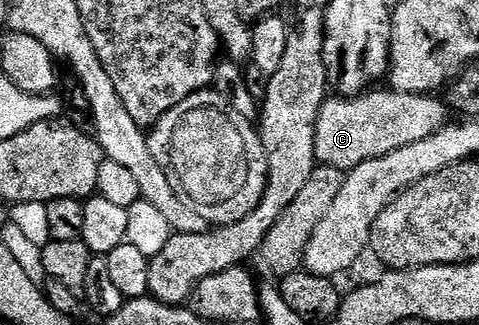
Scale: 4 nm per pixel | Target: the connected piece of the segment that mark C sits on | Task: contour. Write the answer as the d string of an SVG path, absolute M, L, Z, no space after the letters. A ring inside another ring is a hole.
M366 91L356 97L330 96L319 111L319 119L315 127L315 155L318 162L346 171L359 167L359 163L367 163L367 159L379 159L379 155L387 155L391 151L399 151L399 147L407 147L407 143L415 143L419 139L427 139L427 135L435 135L435 131L444 129L447 124L447 105L444 100L424 93L395 93L384 91Z

